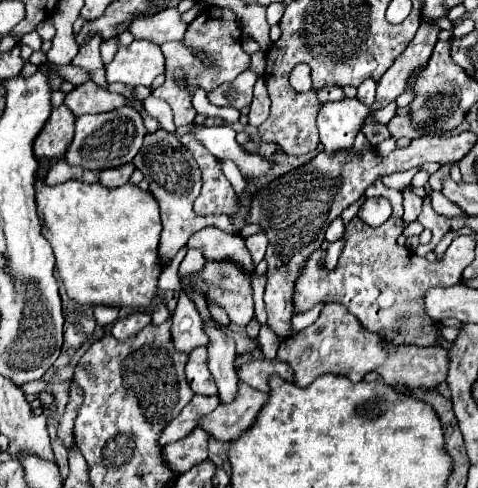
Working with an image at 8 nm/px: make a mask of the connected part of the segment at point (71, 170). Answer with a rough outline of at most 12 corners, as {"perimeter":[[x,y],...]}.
{"perimeter":[[60,159],[44,179],[54,187],[82,177],[82,167],[70,167]]}

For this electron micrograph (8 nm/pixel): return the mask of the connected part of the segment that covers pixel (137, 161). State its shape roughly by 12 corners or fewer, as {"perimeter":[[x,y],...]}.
{"perimeter":[[164,129],[146,133],[132,163],[160,205],[158,247],[172,261],[206,225],[236,233],[226,215],[200,217],[190,149]]}

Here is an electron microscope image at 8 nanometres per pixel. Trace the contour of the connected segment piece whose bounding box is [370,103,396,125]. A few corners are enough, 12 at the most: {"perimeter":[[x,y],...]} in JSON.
{"perimeter":[[396,103],[384,109],[372,111],[370,119],[378,123],[388,123],[394,117]]}

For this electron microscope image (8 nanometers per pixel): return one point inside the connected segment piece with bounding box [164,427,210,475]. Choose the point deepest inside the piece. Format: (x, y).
(181, 455)

